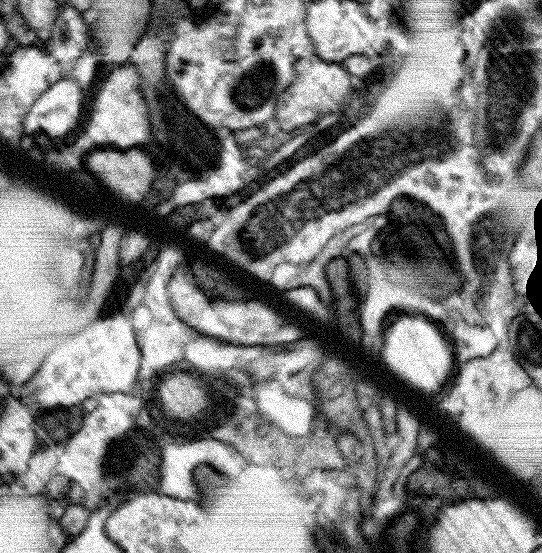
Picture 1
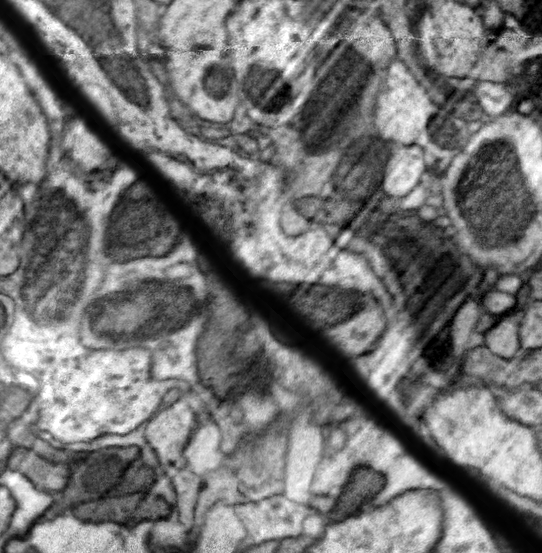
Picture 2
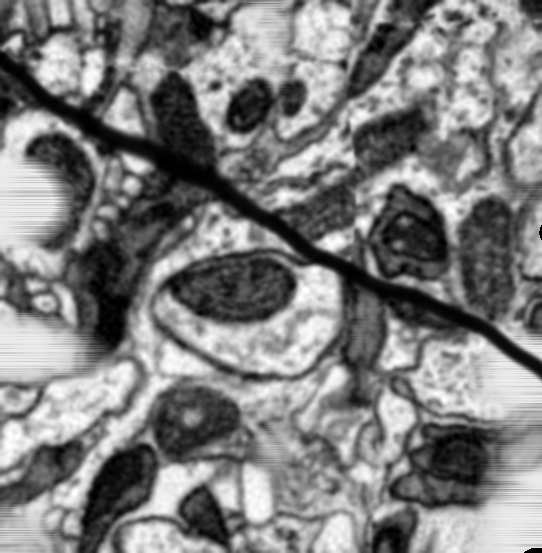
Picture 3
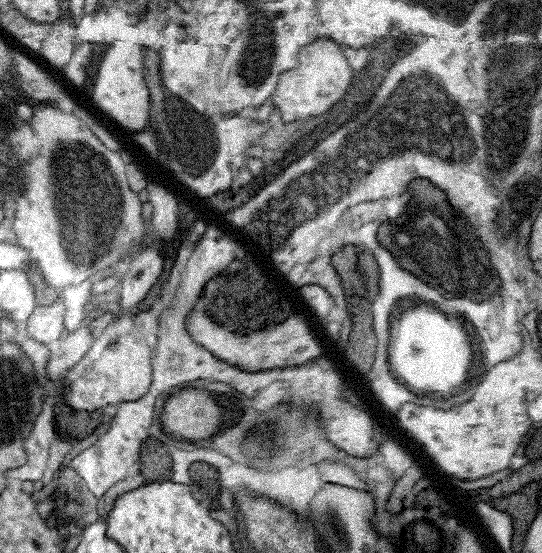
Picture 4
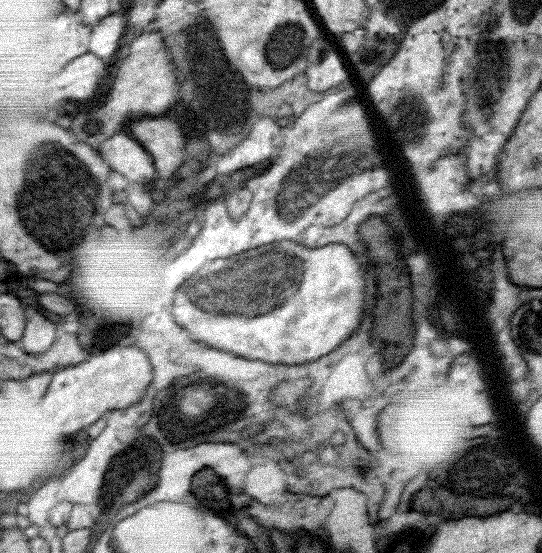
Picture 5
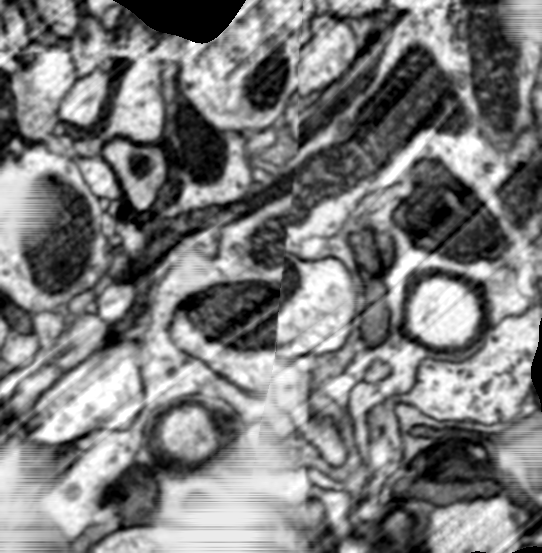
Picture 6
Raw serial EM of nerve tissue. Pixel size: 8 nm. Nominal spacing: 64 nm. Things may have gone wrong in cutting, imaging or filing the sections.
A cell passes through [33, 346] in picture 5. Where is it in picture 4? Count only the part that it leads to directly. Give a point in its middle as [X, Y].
[46, 325]

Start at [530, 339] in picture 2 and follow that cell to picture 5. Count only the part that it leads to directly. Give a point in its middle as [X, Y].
[7, 313]

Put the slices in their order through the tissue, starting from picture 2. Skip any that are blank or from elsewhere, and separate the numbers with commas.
2, 3, 5, 1, 6, 4

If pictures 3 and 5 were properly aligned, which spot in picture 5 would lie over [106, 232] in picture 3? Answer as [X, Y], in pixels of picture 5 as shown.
[110, 233]

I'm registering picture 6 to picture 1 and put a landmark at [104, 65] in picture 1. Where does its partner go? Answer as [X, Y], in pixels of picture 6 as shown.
[123, 62]

